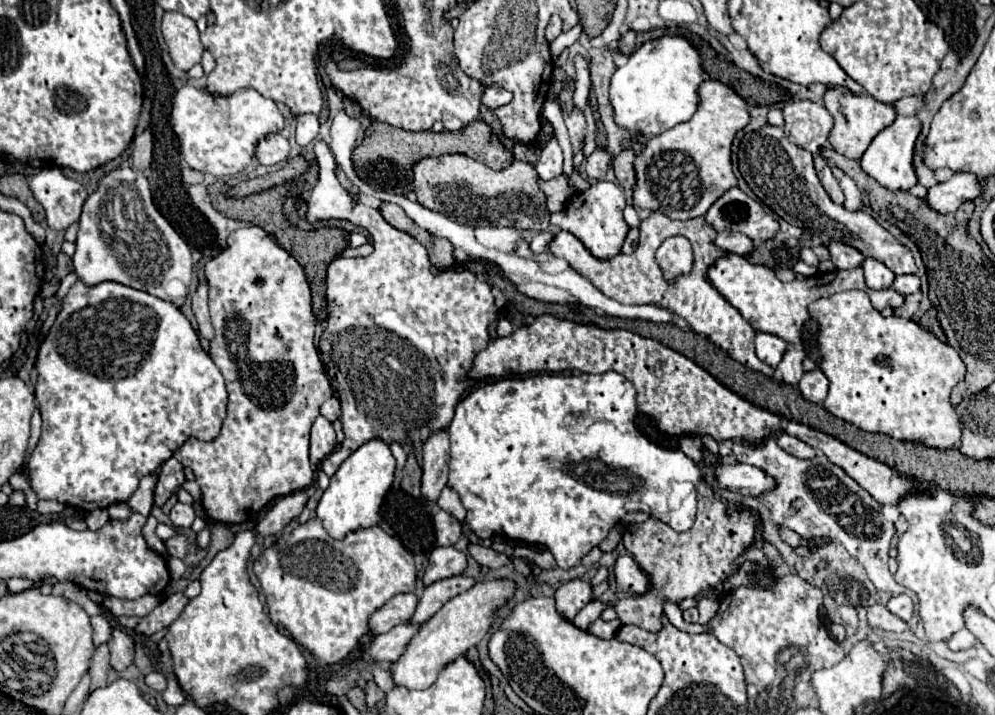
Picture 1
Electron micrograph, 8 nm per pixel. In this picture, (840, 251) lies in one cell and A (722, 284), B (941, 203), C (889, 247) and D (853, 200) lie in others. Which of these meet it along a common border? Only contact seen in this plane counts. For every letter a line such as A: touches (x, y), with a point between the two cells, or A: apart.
A: touches (848, 269)
B: apart
C: touches (849, 245)
D: apart

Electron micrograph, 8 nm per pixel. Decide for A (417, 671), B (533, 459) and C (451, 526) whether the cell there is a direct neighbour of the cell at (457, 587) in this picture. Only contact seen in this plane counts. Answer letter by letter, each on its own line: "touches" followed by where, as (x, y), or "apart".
A: touches (446, 602)
B: apart
C: apart

